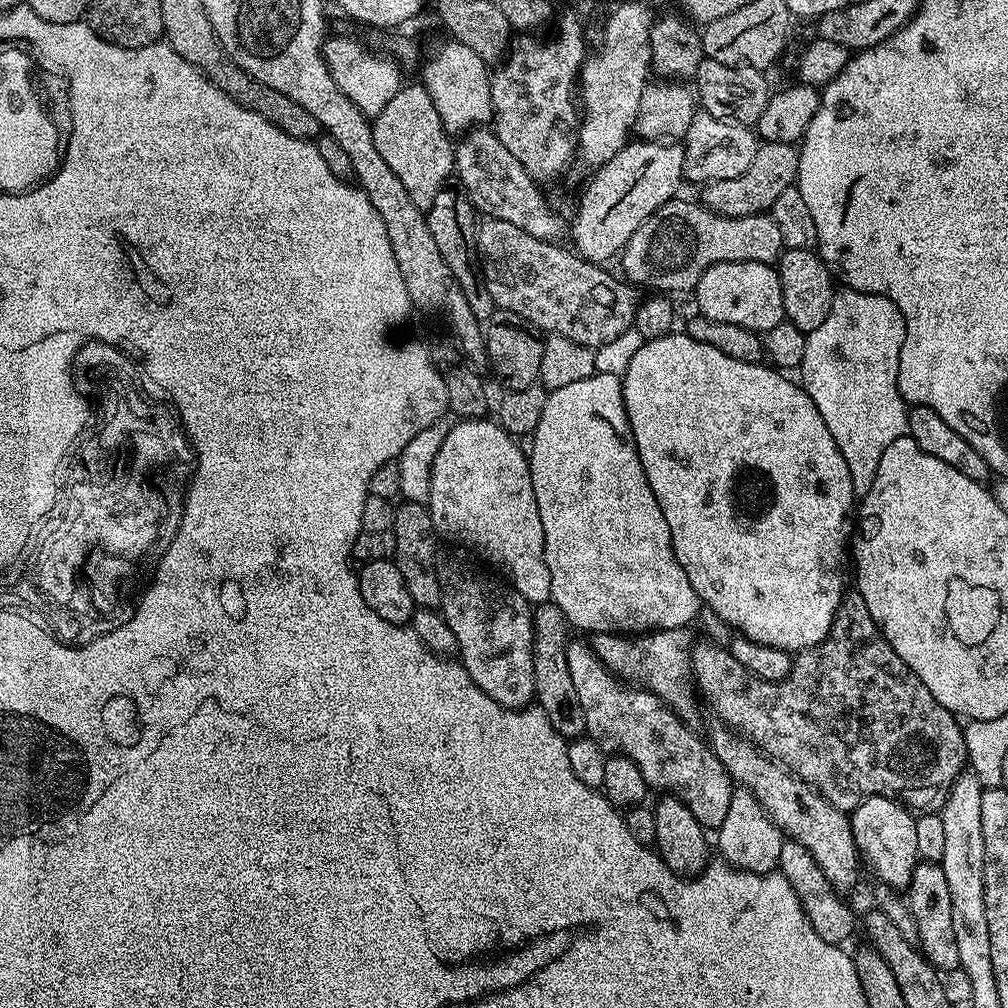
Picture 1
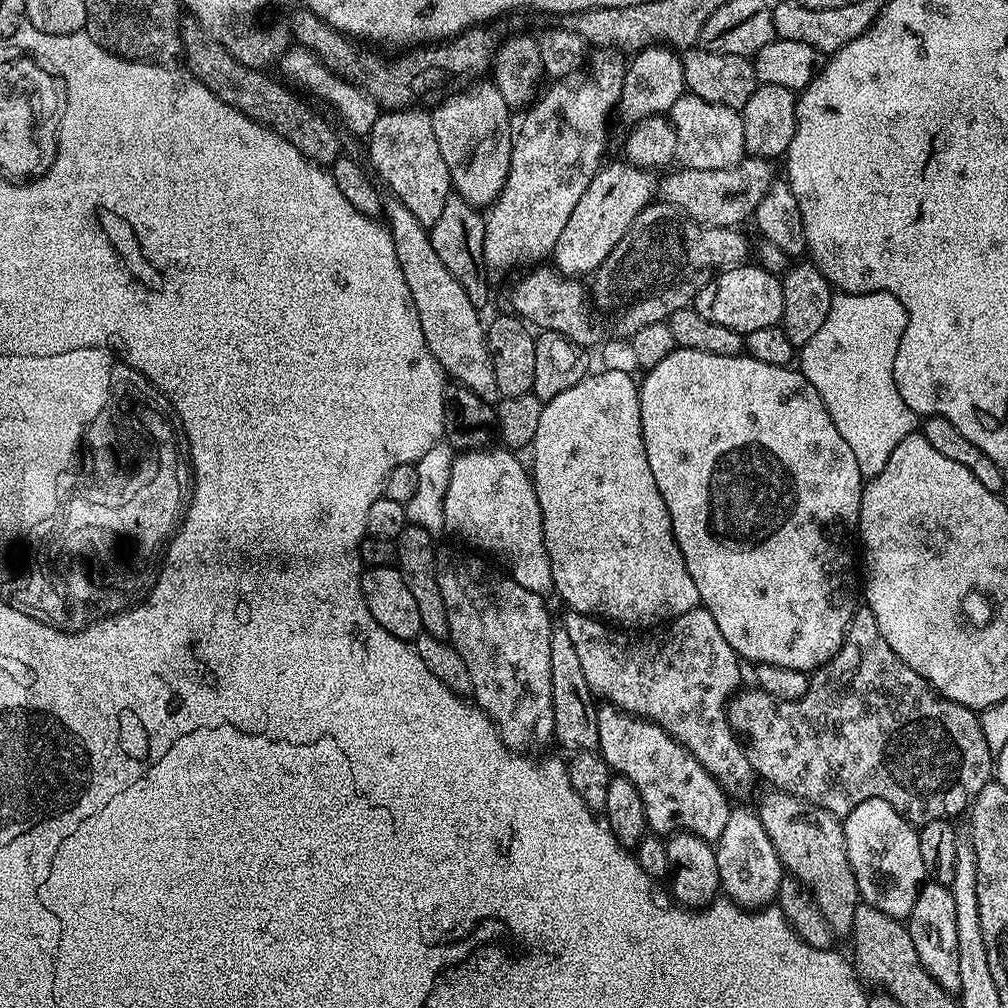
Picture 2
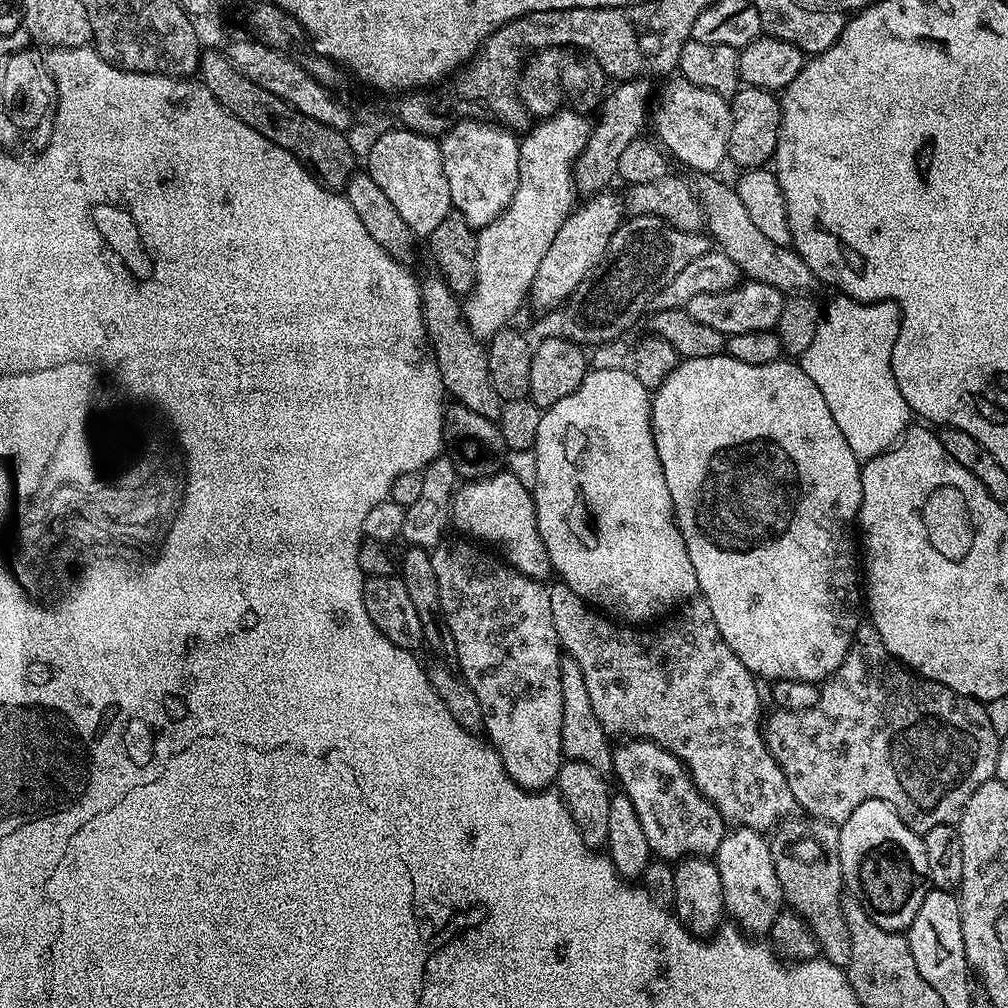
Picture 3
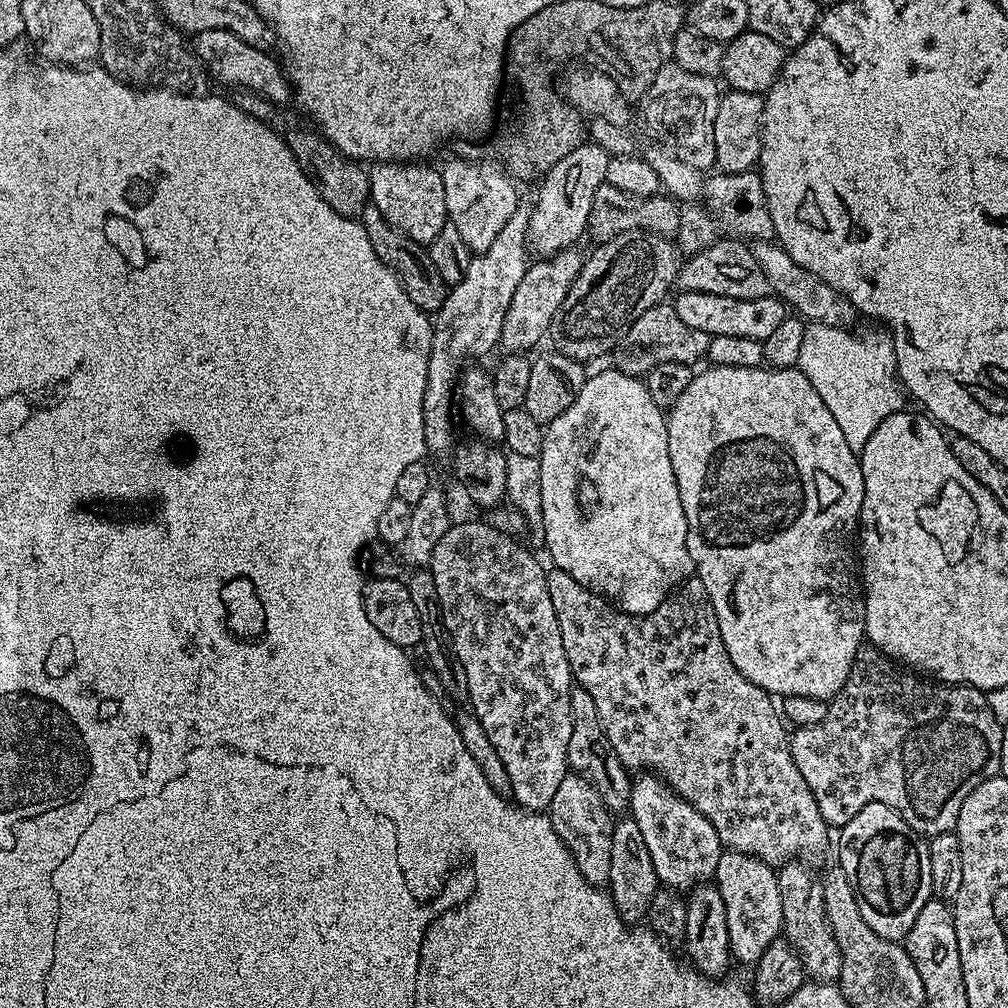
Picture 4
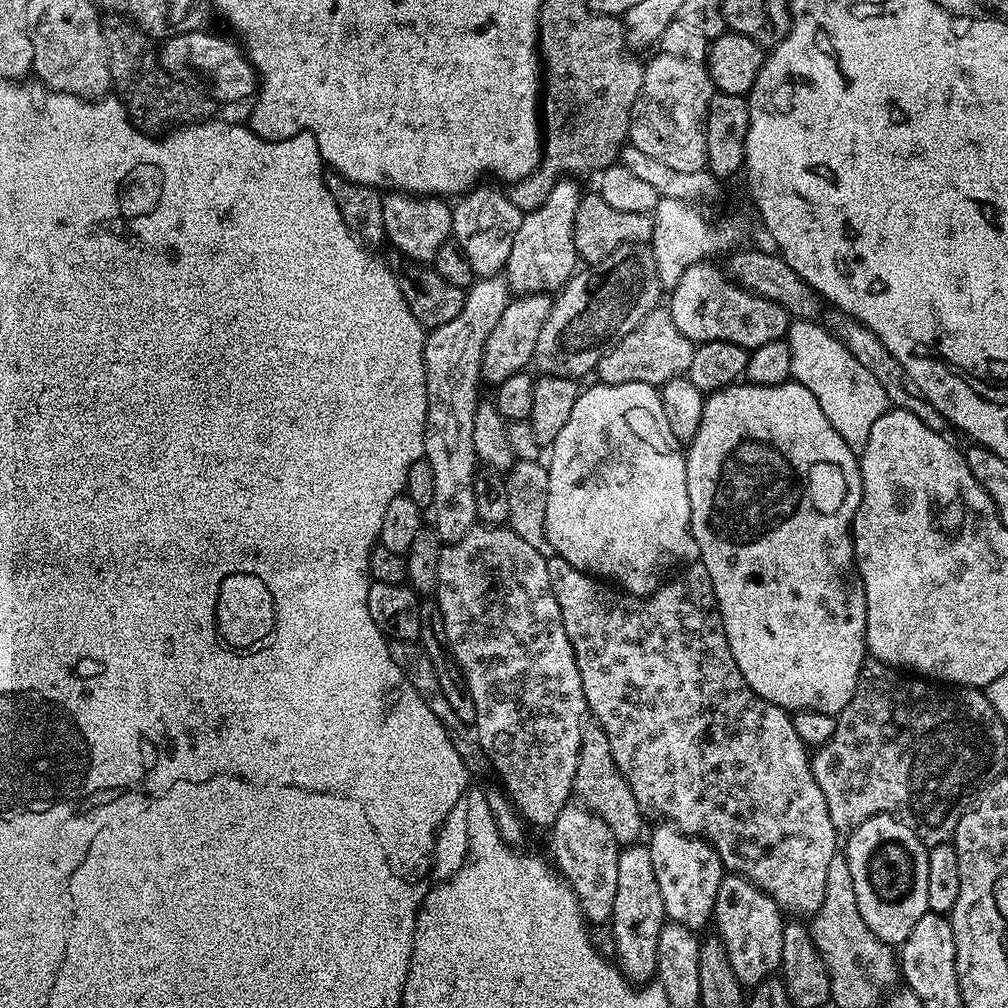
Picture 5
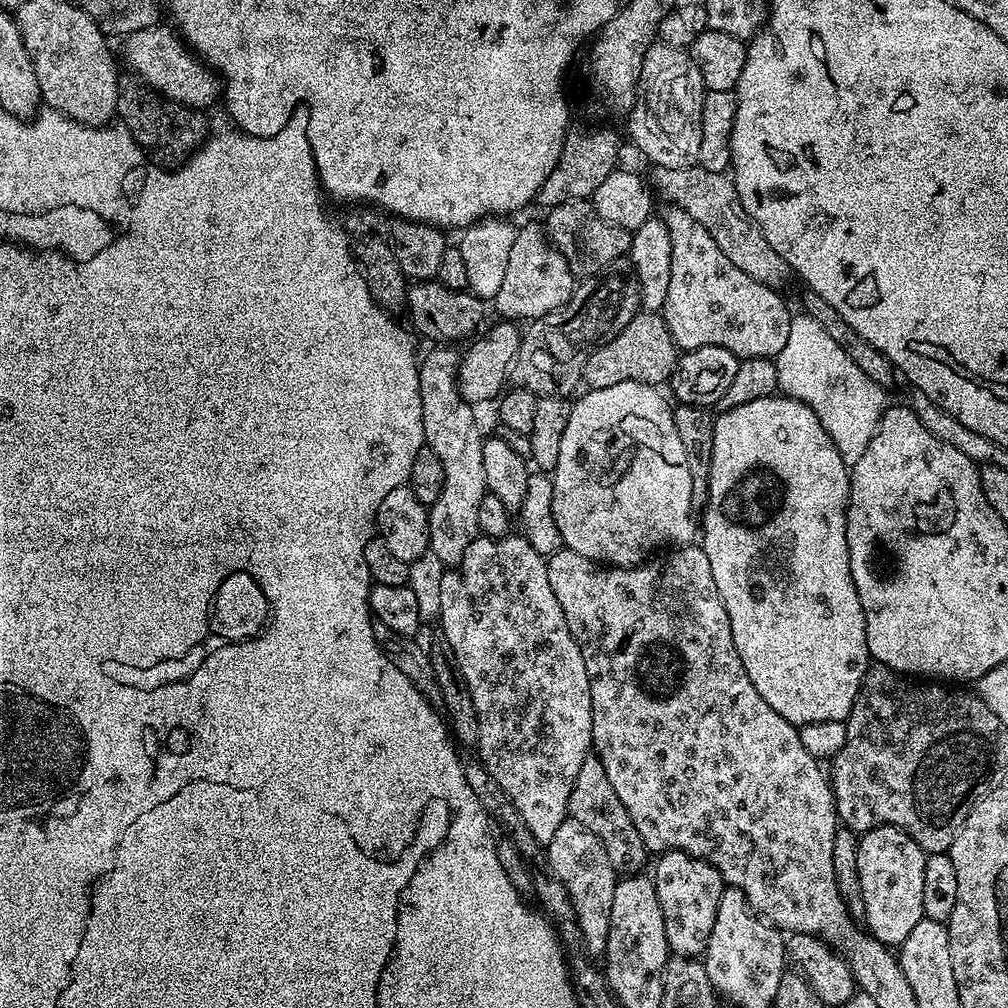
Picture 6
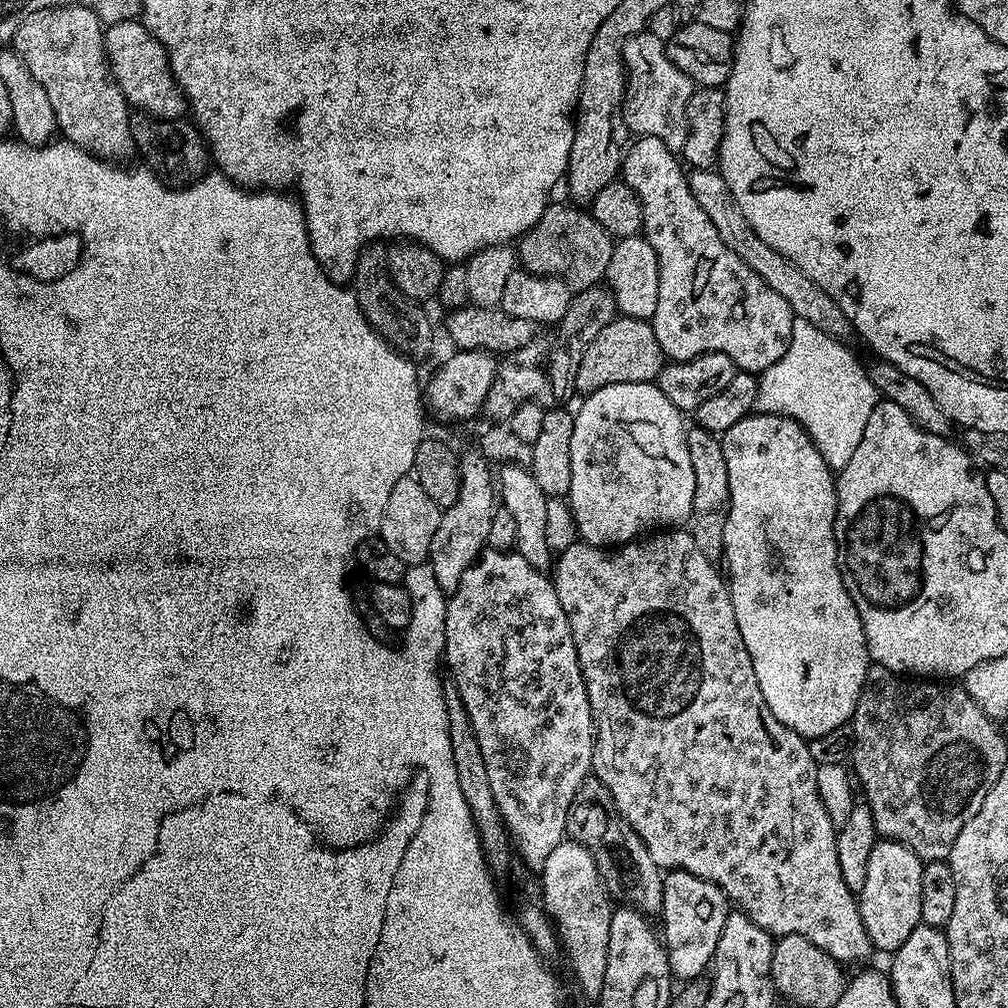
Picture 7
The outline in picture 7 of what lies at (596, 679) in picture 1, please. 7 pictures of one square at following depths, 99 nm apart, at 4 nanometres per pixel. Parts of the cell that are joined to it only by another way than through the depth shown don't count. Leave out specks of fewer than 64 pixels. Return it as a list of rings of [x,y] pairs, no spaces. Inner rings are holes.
[[[672,870],[664,876],[662,886],[662,910],[660,916],[664,920],[664,932],[662,928],[662,943],[668,952],[668,965],[673,977],[680,982],[696,982],[700,976],[709,971],[712,963],[712,955],[718,946],[718,938],[722,938],[722,926],[726,922],[730,911],[730,901],[724,891],[717,884],[711,884],[708,880],[698,878],[689,872]]]

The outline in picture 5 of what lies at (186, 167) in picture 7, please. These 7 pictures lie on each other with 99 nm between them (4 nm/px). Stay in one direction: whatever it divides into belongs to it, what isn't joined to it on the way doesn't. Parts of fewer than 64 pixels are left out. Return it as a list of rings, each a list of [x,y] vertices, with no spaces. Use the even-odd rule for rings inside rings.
[[[116,22],[113,28],[107,29],[108,37],[108,65],[110,66],[110,78],[114,95],[124,109],[128,111],[128,116],[132,119],[137,128],[152,129],[169,126],[183,126],[185,124],[198,124],[201,120],[211,120],[217,115],[218,105],[207,91],[195,88],[192,84],[187,84],[187,79],[177,78],[173,73],[165,70],[160,64],[158,48],[148,35],[131,22]]]

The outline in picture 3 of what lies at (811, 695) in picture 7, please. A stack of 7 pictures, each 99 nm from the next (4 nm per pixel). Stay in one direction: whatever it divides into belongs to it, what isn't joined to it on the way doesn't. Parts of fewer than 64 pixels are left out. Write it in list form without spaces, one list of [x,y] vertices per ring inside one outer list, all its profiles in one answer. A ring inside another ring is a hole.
[[[721,354],[710,358],[681,359],[676,369],[651,393],[650,403],[654,446],[658,450],[658,462],[662,462],[662,474],[666,474],[666,487],[670,490],[676,525],[690,554],[690,562],[694,562],[699,595],[710,606],[710,614],[714,614],[714,622],[718,622],[718,630],[726,646],[738,654],[753,676],[765,676],[768,682],[797,680],[815,684],[827,680],[834,670],[838,670],[842,658],[846,658],[856,629],[862,623],[861,617],[856,617],[856,611],[862,608],[862,580],[856,577],[858,544],[852,541],[851,532],[851,528],[857,527],[860,515],[862,464],[856,459],[854,450],[850,450],[842,430],[838,430],[838,422],[834,422],[834,414],[830,414],[830,406],[826,406],[826,398],[822,398],[822,390],[818,390],[810,374],[806,374],[806,370],[791,359],[781,358],[762,366],[750,366],[746,362],[738,362],[733,356]]]

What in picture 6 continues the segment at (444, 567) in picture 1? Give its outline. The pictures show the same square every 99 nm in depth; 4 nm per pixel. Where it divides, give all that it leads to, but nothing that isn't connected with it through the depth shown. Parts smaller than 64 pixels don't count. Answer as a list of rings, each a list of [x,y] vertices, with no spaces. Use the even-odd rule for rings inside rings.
[[[509,534],[500,540],[489,536],[477,536],[470,546],[466,546],[466,554],[455,566],[449,567],[442,578],[442,602],[438,617],[439,631],[450,642],[454,650],[454,658],[458,658],[458,666],[464,675],[466,686],[470,690],[470,698],[474,698],[474,710],[478,714],[478,760],[486,771],[493,776],[506,797],[514,804],[514,809],[522,818],[522,822],[540,845],[547,846],[550,838],[569,819],[568,803],[574,790],[574,778],[578,778],[578,770],[582,770],[582,762],[593,751],[592,746],[592,703],[590,702],[590,678],[586,674],[586,662],[582,662],[582,650],[578,650],[578,642],[570,634],[570,626],[566,626],[566,614],[562,614],[562,606],[558,606],[558,598],[554,598],[554,590],[550,587],[548,565],[545,557],[530,546],[530,542],[520,534]]]

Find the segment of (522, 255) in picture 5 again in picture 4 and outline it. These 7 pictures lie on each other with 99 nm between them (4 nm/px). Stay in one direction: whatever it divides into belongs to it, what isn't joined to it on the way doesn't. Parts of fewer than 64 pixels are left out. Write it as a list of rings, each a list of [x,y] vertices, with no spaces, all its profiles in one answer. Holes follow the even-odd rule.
[[[585,142],[578,150],[570,150],[562,162],[558,162],[543,177],[540,194],[536,198],[536,209],[528,217],[528,250],[533,257],[547,258],[563,248],[571,248],[576,239],[585,235],[590,210],[594,206],[594,194],[598,186],[606,181],[606,166],[610,157],[598,144]]]

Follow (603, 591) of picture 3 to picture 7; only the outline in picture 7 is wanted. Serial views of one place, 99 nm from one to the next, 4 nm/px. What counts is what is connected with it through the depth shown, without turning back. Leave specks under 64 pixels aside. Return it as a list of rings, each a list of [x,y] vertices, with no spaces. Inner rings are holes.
[[[655,383],[646,384],[615,384],[606,386],[597,392],[587,393],[583,397],[584,405],[575,409],[574,435],[570,438],[570,490],[567,494],[569,508],[572,509],[572,517],[576,523],[576,535],[585,544],[593,544],[596,548],[613,549],[622,544],[631,544],[633,540],[651,533],[653,530],[668,530],[673,526],[685,523],[694,502],[694,470],[690,466],[690,450],[686,450],[685,417],[662,394],[662,390]]]

